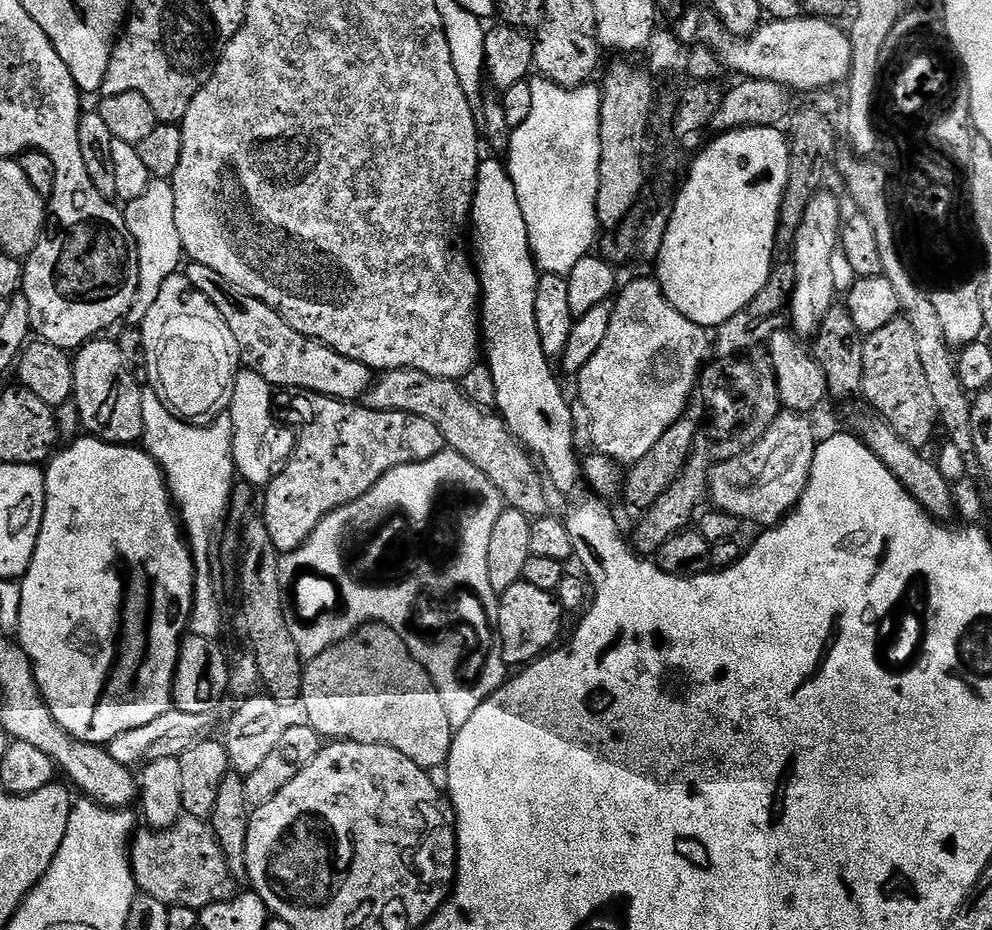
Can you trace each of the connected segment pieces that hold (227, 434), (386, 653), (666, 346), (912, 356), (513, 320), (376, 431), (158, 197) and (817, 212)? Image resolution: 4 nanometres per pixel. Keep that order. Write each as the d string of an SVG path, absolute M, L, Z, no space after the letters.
M151 390L142 391L142 426L144 439L142 447L149 456L156 459L164 480L168 483L168 495L178 513L182 531L192 554L192 565L196 567L194 594L192 595L192 613L188 619L188 632L207 640L216 640L224 628L224 600L220 597L220 588L216 585L216 576L212 573L212 547L216 544L216 531L224 524L228 516L228 503L234 500L234 485L238 480L236 463L232 457L232 420L228 415L220 416L213 424L187 424L180 420Z
M375 622L364 624L357 632L350 634L344 640L337 640L329 648L319 649L304 665L304 677L302 678L299 703L301 705L304 704L303 719L321 738L327 738L332 742L349 740L359 744L390 746L394 750L398 750L398 754L406 754L406 758L410 758L410 762L414 762L418 767L425 770L433 770L432 768L443 769L447 765L448 755L452 749L454 729L450 726L450 718L446 718L446 710L442 706L442 698L438 698L438 690L434 686L430 674L416 661L414 654L410 654L406 642L402 642L402 638L398 638L398 634L394 634L394 630L390 630L384 624Z
M654 278L632 280L615 293L610 326L602 346L582 366L578 383L580 383L580 400L588 411L588 428L592 431L592 444L601 456L609 456L621 466L631 466L639 462L666 434L674 422L685 415L688 399L697 391L701 371L706 364L704 355L710 352L710 336L705 329L699 328L686 314L678 314L666 298L660 283Z
M903 318L890 321L882 330L874 330L864 336L862 350L862 370L864 371L863 399L868 399L871 411L877 416L884 416L894 430L914 448L927 449L928 443L933 443L933 432L938 427L934 394L930 394L930 385L926 383L926 374L922 370L922 361L918 359L918 345L914 338L914 326Z
M481 159L480 168L476 172L476 193L472 199L472 215L470 217L470 240L474 245L474 260L478 265L478 275L480 277L480 326L482 329L482 340L486 345L486 363L490 374L494 374L494 387L498 389L498 402L495 411L505 424L508 425L512 435L520 441L523 447L527 448L529 453L538 461L539 467L542 469L543 475L550 481L560 492L572 492L576 488L576 483L581 483L581 465L576 464L576 424L572 421L572 408L568 405L568 400L564 397L564 392L560 389L560 384L556 381L556 376L552 373L554 368L553 361L546 358L546 354L542 354L542 342L538 338L538 322L534 322L534 294L537 290L538 269L536 259L532 256L532 247L530 246L530 238L526 230L526 218L522 218L522 206L518 206L518 194L514 190L514 182L510 178L507 167L503 163L500 164L496 160Z
M305 392L297 395L297 397L296 408L300 411L301 428L300 432L298 428L298 435L294 440L292 456L286 462L284 469L263 489L264 512L262 512L262 519L266 522L266 530L270 530L270 538L274 542L274 546L282 554L287 554L301 548L310 538L312 531L318 526L318 522L322 522L322 518L326 518L326 514L330 514L334 510L338 510L350 502L362 498L362 494L366 494L371 490L390 470L394 470L398 466L426 462L430 458L434 458L438 453L445 451L446 448L442 438L442 430L438 430L438 426L434 426L434 422L426 422L426 418L418 418L409 412L375 412L374 409L365 406L363 403L335 400L329 396L319 396L316 392Z
M153 179L139 198L123 205L122 211L138 250L140 285L136 291L136 300L126 317L129 325L136 326L146 318L150 306L154 306L154 301L158 299L158 290L162 290L166 278L181 271L180 260L183 261L185 255L182 238L178 238L178 221L174 219L174 190L169 181Z
M821 190L814 198L810 198L810 206L806 206L802 222L796 227L796 238L790 245L792 251L790 262L796 271L796 281L790 301L790 313L792 312L790 328L797 337L815 337L822 318L826 318L828 311L837 303L838 293L834 286L830 260L838 250L841 223L841 201L835 200L827 190Z

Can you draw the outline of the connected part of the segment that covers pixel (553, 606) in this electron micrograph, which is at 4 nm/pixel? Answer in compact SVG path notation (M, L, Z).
M520 580L514 586L510 586L510 590L499 593L499 597L496 634L502 646L505 664L527 666L533 660L539 660L561 639L559 636L564 628L566 613L553 593L538 590L525 580Z

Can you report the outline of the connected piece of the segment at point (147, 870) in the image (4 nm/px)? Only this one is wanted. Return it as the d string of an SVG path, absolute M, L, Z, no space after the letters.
M185 814L174 826L143 831L137 831L130 841L132 877L143 895L158 898L158 902L169 906L190 906L197 910L236 895L238 885L232 879L230 866L226 866L226 854L222 854L222 846L218 846L218 838L208 820L199 820Z

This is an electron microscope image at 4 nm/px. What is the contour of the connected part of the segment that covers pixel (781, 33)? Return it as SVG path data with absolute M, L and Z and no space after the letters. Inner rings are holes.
M801 15L795 20L769 19L747 38L724 38L718 47L718 55L725 65L728 64L739 75L753 80L778 82L783 88L796 94L817 92L820 88L835 89L835 84L843 85L851 73L851 38L849 33L839 28L839 23L817 16Z

